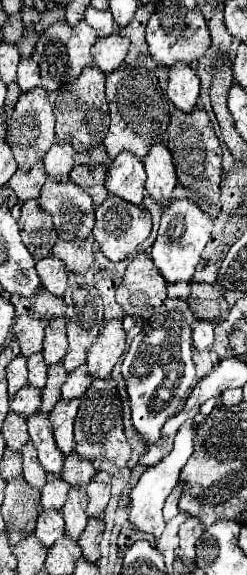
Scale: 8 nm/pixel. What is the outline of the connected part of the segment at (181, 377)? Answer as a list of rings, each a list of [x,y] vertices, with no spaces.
[[[166,298],[162,308],[154,314],[148,326],[132,338],[130,348],[122,360],[122,376],[130,396],[132,426],[142,436],[146,446],[152,446],[162,436],[162,426],[168,418],[176,416],[184,408],[184,400],[190,390],[198,384],[194,362],[192,362],[192,322],[194,312],[186,300]]]

